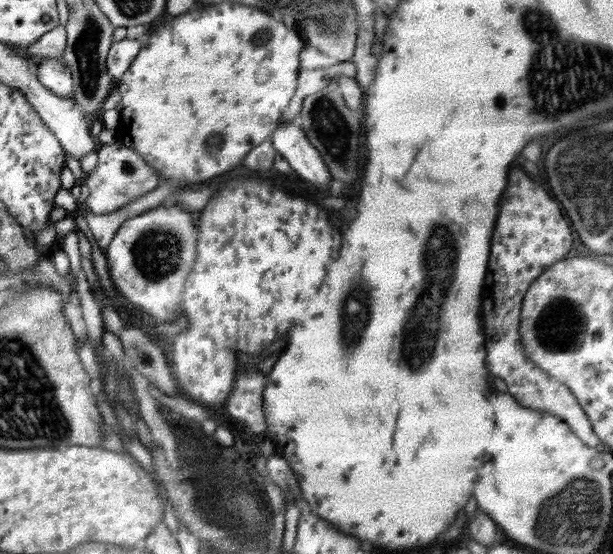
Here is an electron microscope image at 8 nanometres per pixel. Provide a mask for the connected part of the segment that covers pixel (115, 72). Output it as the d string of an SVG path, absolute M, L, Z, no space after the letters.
M126 37L120 41L113 41L107 53L107 72L115 83L120 81L122 74L135 60L143 46L143 41Z

